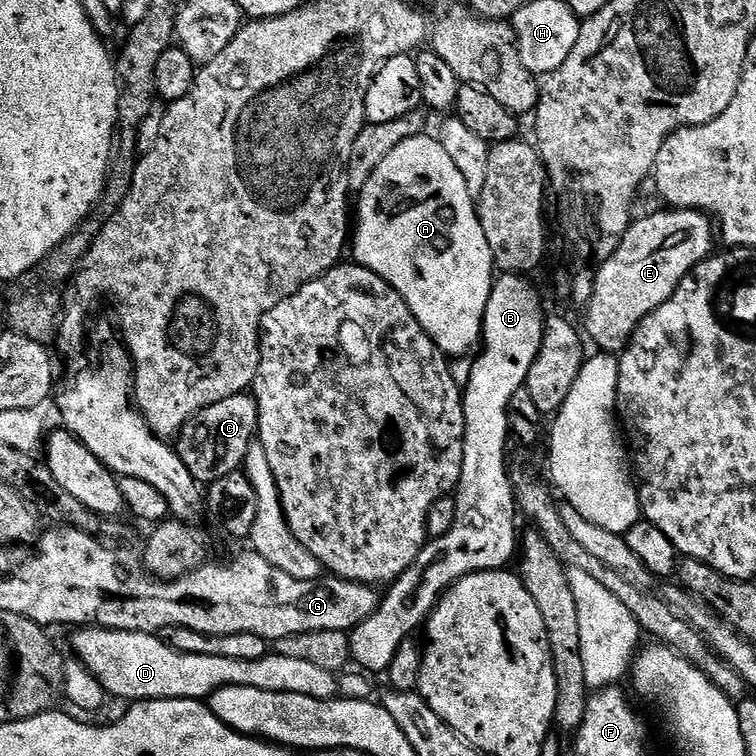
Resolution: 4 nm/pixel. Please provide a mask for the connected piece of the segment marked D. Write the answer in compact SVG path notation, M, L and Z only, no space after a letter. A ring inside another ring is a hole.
M80 626L75 629L76 632L72 636L72 648L77 652L79 659L88 665L88 669L96 675L103 685L105 693L108 693L118 698L124 698L127 702L137 700L206 700L209 699L222 686L228 685L242 685L242 686L255 686L260 690L277 691L279 693L296 693L306 694L308 697L322 698L323 700L335 699L339 695L339 677L320 666L302 660L302 658L287 657L277 652L270 652L268 655L263 656L262 659L236 659L236 658L222 658L221 655L204 655L204 654L188 654L182 651L176 651L175 648L170 647L163 637L157 633L150 632L136 632L136 631L116 631L113 628L100 628L97 626Z

